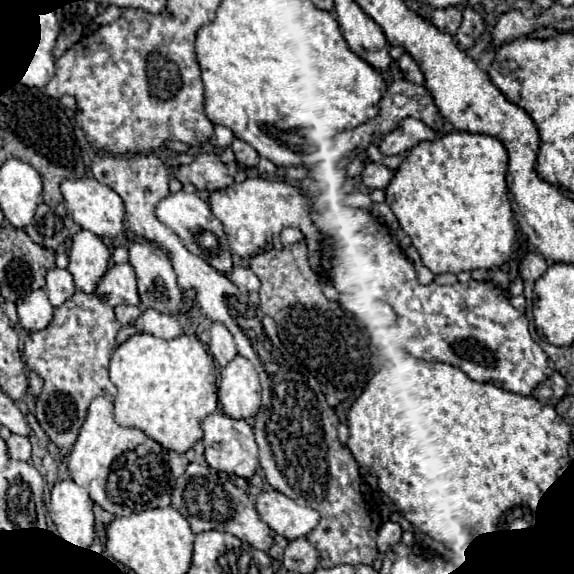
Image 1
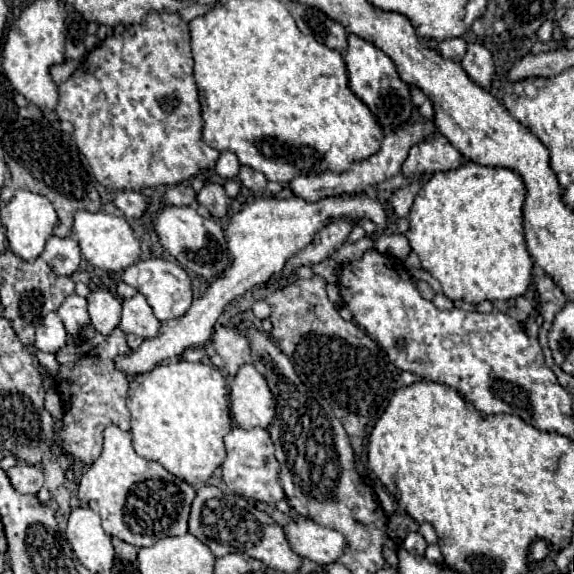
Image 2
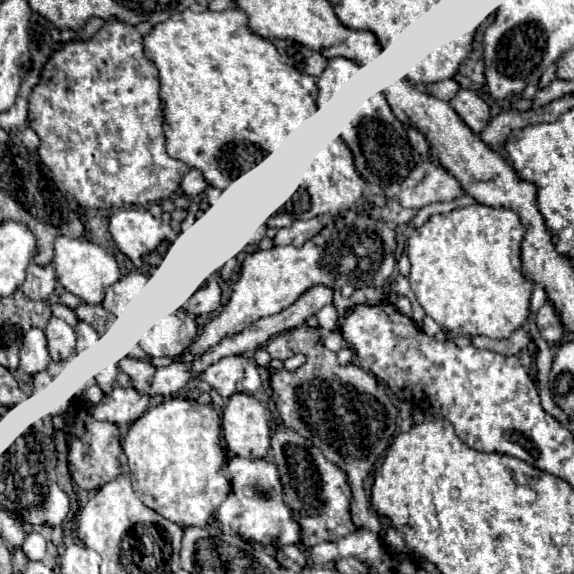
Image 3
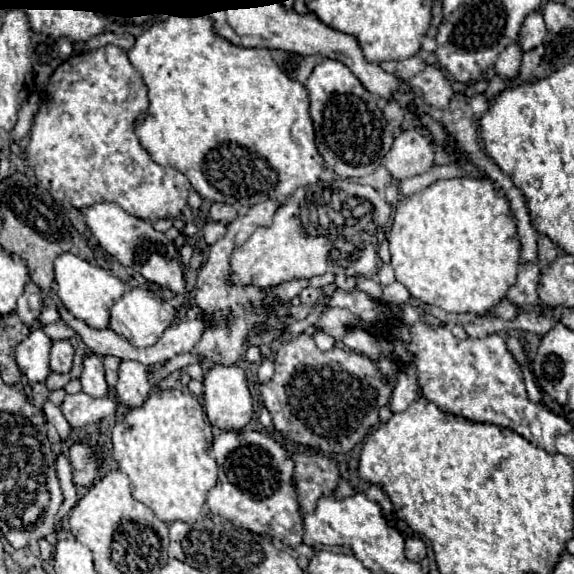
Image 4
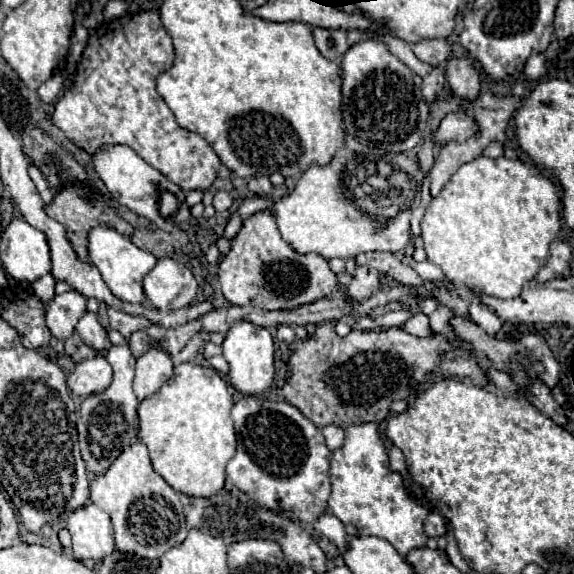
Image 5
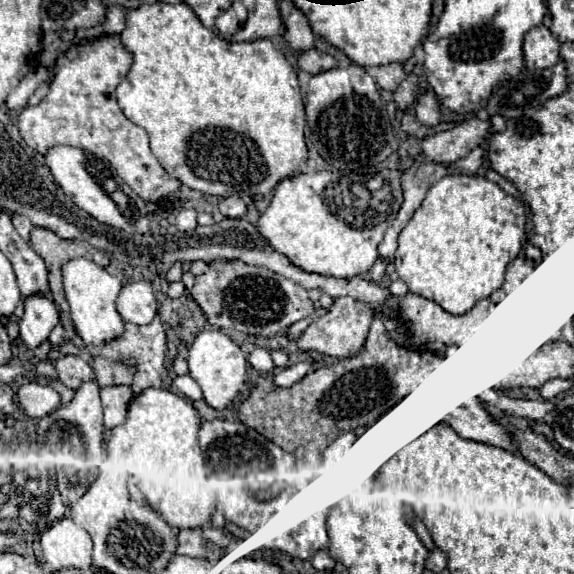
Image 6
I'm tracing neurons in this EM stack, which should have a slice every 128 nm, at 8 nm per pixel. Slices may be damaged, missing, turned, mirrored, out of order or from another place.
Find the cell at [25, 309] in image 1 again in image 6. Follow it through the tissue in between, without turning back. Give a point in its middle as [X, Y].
[41, 316]

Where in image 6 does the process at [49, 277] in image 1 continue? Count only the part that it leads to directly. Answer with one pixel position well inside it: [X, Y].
[72, 371]

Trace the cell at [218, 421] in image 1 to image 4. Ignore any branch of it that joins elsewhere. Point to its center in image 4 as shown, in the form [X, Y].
[254, 492]

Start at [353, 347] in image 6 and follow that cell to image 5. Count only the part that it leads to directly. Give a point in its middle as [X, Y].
[366, 281]

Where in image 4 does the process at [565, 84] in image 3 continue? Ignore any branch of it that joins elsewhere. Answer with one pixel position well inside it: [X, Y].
[498, 84]

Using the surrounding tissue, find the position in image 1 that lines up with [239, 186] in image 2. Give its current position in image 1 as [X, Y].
[231, 163]

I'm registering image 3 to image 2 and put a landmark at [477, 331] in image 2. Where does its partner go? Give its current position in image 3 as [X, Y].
[470, 368]

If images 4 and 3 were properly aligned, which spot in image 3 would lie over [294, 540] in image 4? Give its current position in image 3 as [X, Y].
[307, 558]

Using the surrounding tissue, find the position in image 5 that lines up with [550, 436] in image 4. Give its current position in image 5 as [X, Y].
[570, 424]

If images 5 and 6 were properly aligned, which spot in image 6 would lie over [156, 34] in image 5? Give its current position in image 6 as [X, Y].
[124, 52]

